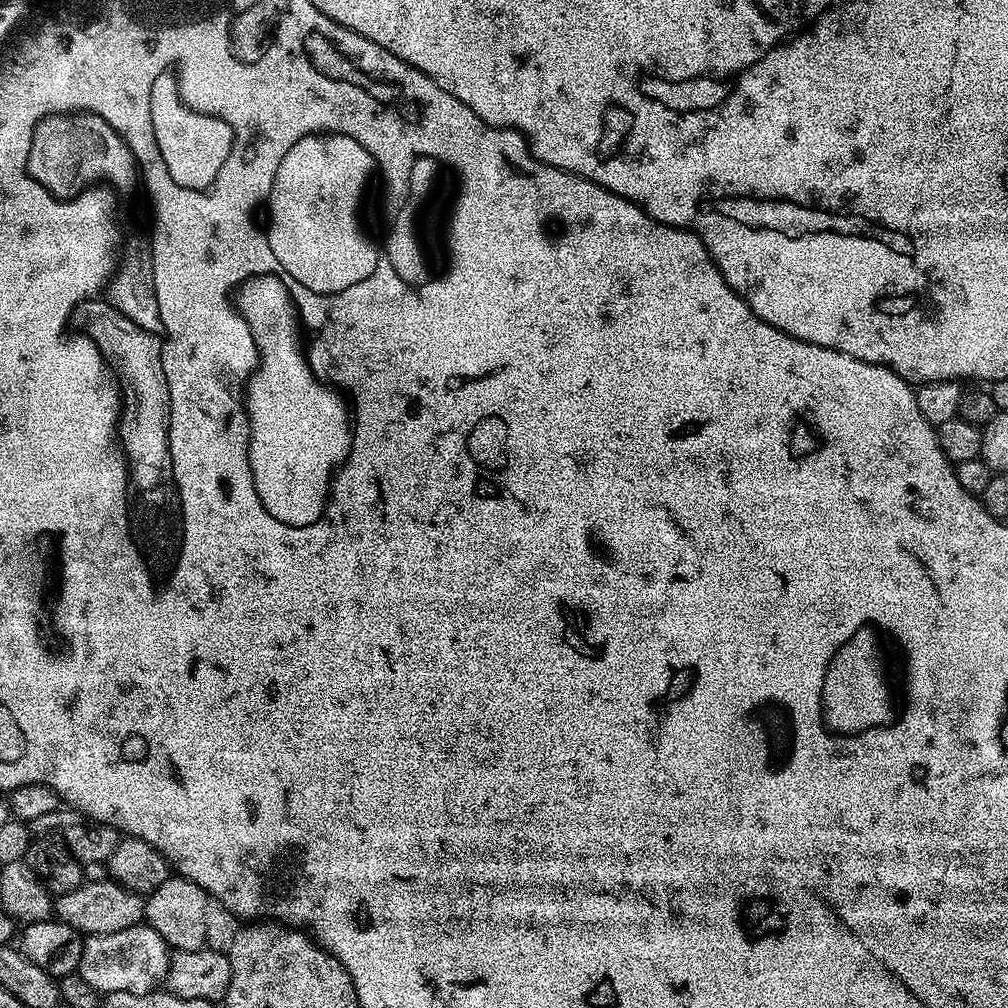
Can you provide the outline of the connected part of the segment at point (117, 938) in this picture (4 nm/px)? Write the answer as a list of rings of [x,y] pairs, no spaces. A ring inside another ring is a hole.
[[[141,922],[130,926],[130,930],[118,930],[118,934],[98,934],[97,936],[87,937],[84,941],[78,973],[99,994],[110,992],[142,994],[143,992],[151,992],[157,986],[165,983],[169,959],[170,947],[166,941],[149,924]]]

